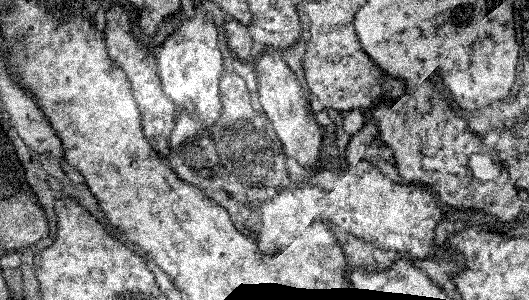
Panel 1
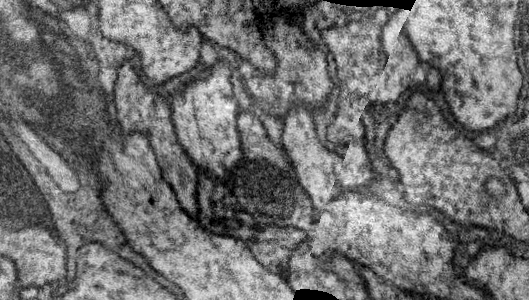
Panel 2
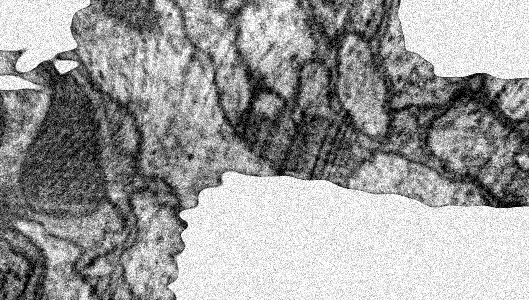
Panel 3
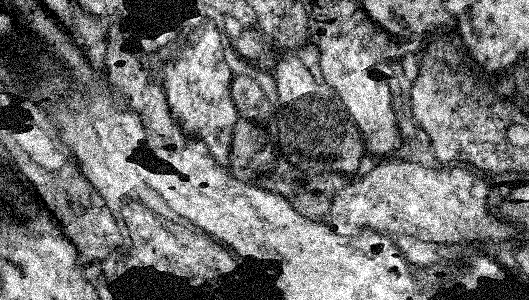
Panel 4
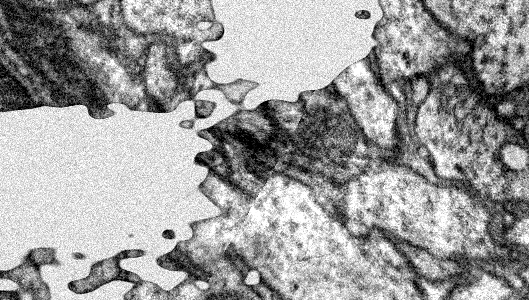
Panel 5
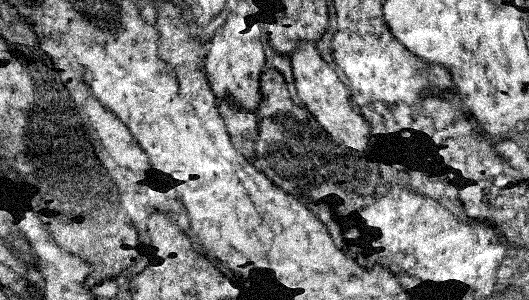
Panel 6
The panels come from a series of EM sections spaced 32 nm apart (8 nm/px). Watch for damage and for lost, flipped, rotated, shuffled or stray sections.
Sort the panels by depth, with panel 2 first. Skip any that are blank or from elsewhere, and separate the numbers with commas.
2, 4, 5, 1, 6, 3

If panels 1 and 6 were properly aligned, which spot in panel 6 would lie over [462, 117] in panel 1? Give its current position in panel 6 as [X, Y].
[487, 140]

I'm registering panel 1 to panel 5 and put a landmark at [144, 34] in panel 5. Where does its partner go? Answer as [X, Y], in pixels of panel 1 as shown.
[101, 1]

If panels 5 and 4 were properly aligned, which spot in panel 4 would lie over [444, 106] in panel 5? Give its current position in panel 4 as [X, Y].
[441, 86]

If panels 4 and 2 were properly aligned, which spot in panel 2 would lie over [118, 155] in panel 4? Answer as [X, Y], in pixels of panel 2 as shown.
[133, 178]

